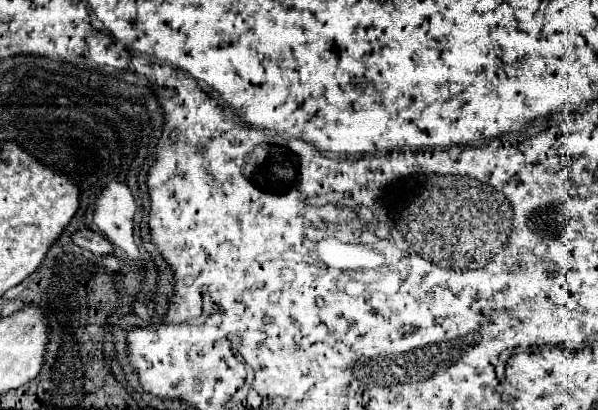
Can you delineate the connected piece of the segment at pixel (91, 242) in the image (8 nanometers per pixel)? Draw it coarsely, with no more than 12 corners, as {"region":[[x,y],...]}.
{"region":[[80,229],[72,235],[76,245],[96,255],[112,255],[106,237]]}

